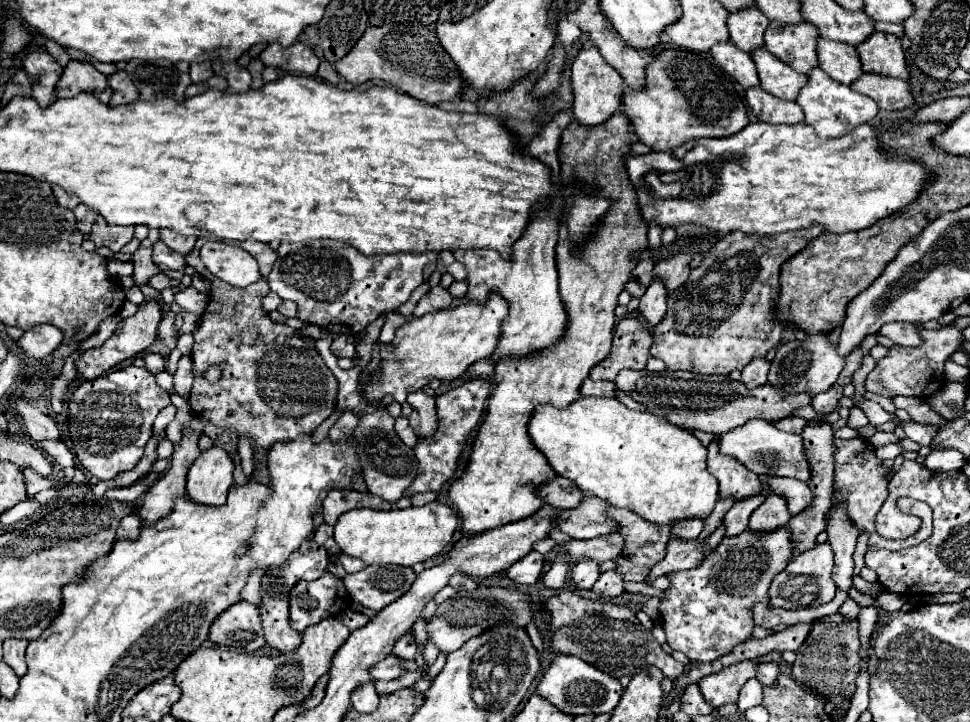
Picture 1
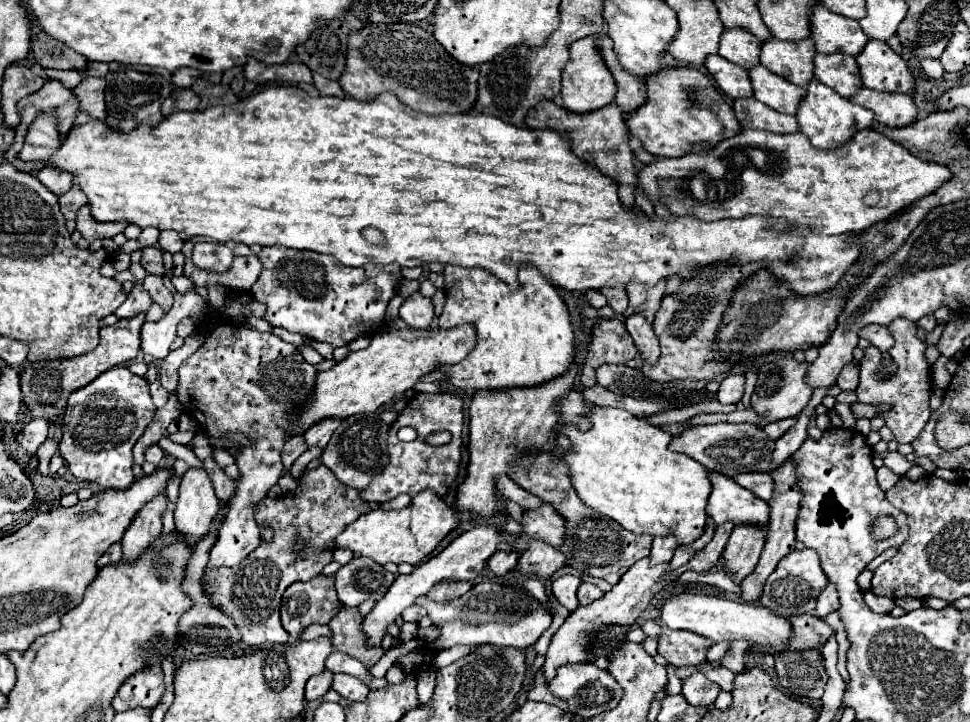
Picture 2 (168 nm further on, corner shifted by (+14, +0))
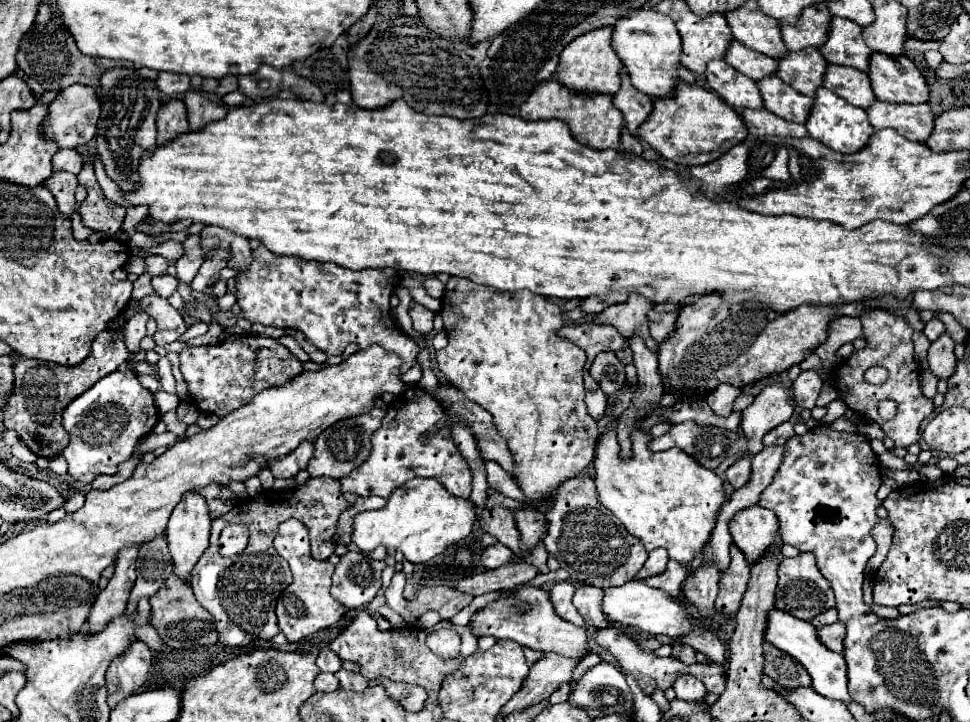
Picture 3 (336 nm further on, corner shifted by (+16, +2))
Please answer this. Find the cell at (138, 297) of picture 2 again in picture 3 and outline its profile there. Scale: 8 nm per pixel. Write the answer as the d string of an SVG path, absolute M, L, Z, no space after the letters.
M134 314L126 322L126 326L124 326L124 344L126 344L128 352L132 352L132 354L140 352L140 342L146 336L146 322L148 322L146 314Z

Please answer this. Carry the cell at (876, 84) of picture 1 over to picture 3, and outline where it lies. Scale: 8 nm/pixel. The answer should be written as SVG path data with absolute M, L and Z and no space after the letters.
M878 100L866 112L874 130L892 128L908 140L926 142L934 130L934 114L928 104L908 106L908 104L888 104Z

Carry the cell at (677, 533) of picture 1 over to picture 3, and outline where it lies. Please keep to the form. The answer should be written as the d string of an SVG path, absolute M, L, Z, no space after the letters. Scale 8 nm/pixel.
M656 548L648 554L648 560L644 562L644 566L640 568L640 572L636 574L636 580L646 580L650 576L658 576L666 570L666 562L668 562L668 554L664 548Z

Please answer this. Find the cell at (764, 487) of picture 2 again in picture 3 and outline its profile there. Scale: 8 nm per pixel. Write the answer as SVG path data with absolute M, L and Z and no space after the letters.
M744 456L744 458L738 458L738 460L726 470L726 480L728 480L734 488L740 488L740 486L744 486L744 484L748 482L750 472L752 472L752 468L750 468L750 458Z

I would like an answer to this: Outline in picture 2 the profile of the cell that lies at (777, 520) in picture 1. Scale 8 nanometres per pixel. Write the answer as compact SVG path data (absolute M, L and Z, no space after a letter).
M736 524L724 550L726 572L734 578L736 584L740 584L740 580L754 570L764 544L766 544L764 526Z

